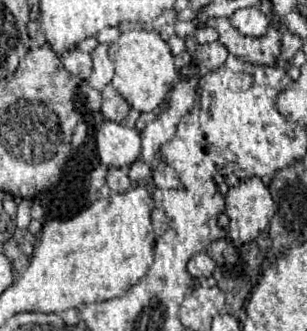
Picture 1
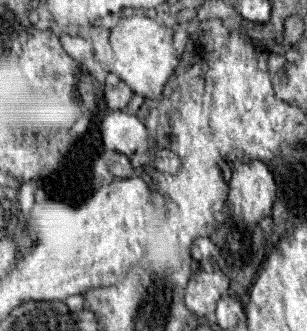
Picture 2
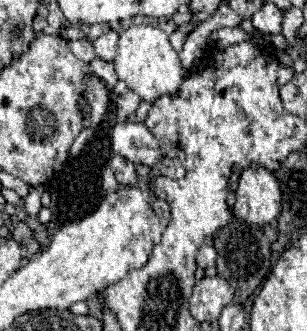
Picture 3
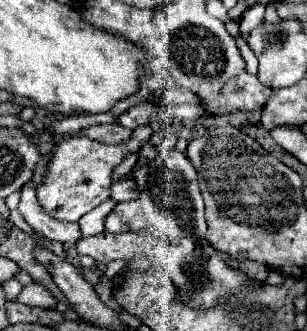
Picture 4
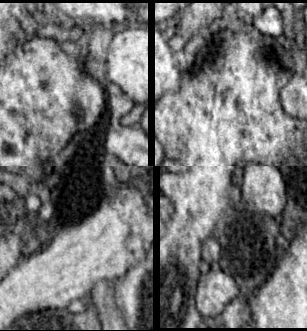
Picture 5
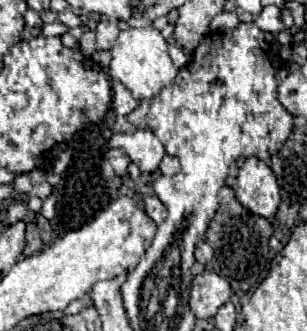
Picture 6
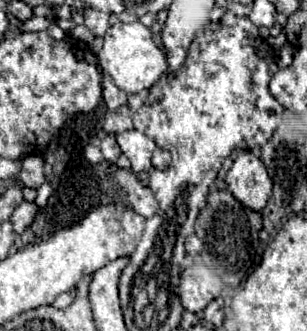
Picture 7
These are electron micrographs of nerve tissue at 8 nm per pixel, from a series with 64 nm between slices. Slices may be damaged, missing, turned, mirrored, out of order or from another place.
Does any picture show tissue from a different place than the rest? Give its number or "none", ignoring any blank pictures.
4

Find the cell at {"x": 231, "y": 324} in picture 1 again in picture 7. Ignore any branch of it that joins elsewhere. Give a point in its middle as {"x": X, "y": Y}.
{"x": 214, "y": 312}

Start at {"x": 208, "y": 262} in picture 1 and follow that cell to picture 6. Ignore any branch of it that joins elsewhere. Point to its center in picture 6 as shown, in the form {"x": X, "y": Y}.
{"x": 204, "y": 253}

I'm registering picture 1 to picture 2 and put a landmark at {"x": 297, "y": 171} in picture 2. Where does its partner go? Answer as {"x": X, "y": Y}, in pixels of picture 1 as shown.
{"x": 293, "y": 185}

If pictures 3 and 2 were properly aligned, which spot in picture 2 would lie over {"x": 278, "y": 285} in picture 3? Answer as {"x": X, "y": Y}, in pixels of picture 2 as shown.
{"x": 273, "y": 274}

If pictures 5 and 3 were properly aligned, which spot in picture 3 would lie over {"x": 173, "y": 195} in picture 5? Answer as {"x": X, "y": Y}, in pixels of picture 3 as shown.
{"x": 167, "y": 199}

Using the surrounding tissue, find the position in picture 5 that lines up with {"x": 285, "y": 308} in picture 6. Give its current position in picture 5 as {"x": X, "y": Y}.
{"x": 291, "y": 304}

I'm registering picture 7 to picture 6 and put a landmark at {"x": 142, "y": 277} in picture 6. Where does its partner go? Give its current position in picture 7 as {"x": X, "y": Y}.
{"x": 133, "y": 272}

